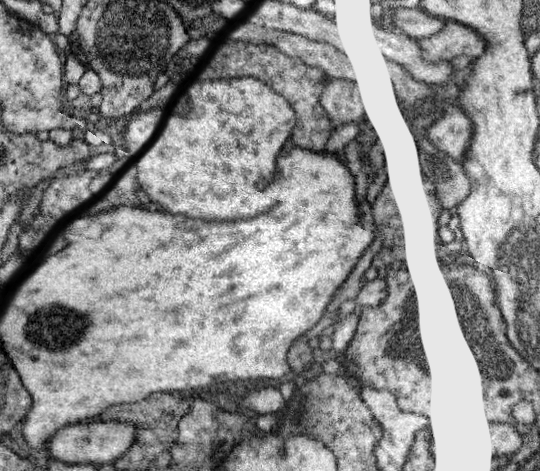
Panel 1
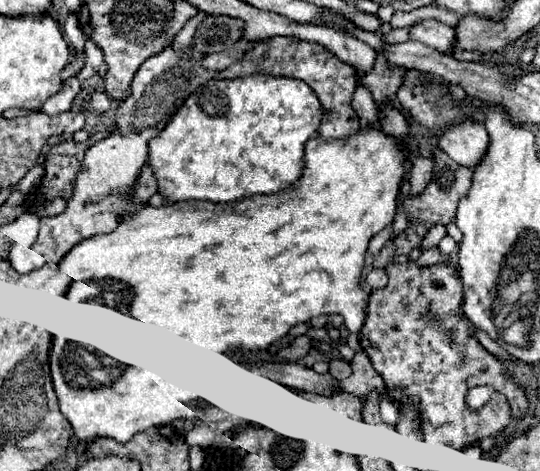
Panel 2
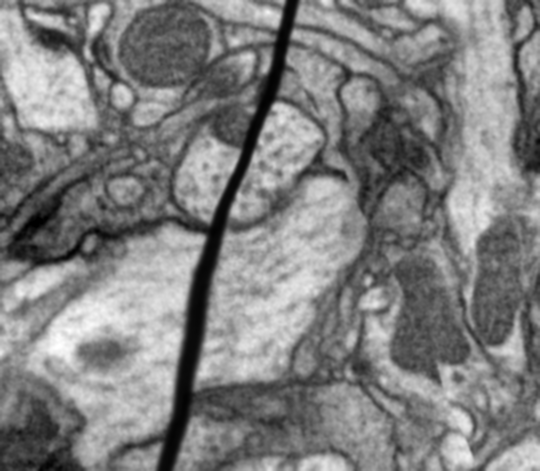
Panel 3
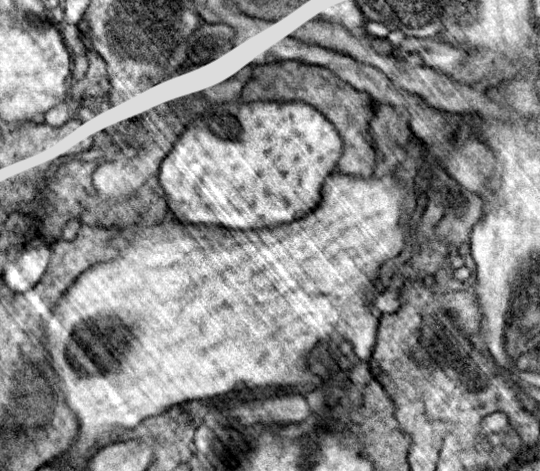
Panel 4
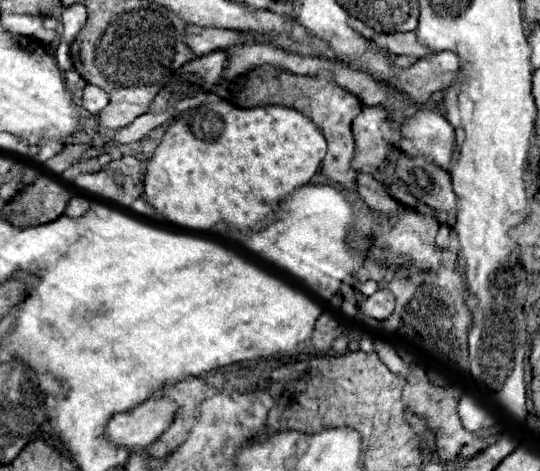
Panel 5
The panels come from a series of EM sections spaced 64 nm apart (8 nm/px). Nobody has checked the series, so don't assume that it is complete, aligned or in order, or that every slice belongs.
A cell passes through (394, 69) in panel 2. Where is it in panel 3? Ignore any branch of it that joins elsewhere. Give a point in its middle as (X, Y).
(361, 94)

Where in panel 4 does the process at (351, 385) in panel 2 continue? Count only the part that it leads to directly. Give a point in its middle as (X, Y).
(378, 400)

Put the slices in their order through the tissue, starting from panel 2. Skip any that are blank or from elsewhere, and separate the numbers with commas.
2, 4, 1, 3, 5

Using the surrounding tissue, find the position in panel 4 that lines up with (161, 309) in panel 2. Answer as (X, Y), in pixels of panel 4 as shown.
(170, 345)

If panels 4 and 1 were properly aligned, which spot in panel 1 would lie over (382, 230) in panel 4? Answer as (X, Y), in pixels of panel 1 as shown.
(341, 207)

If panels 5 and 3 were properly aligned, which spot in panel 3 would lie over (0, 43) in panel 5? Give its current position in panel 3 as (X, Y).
(23, 38)

